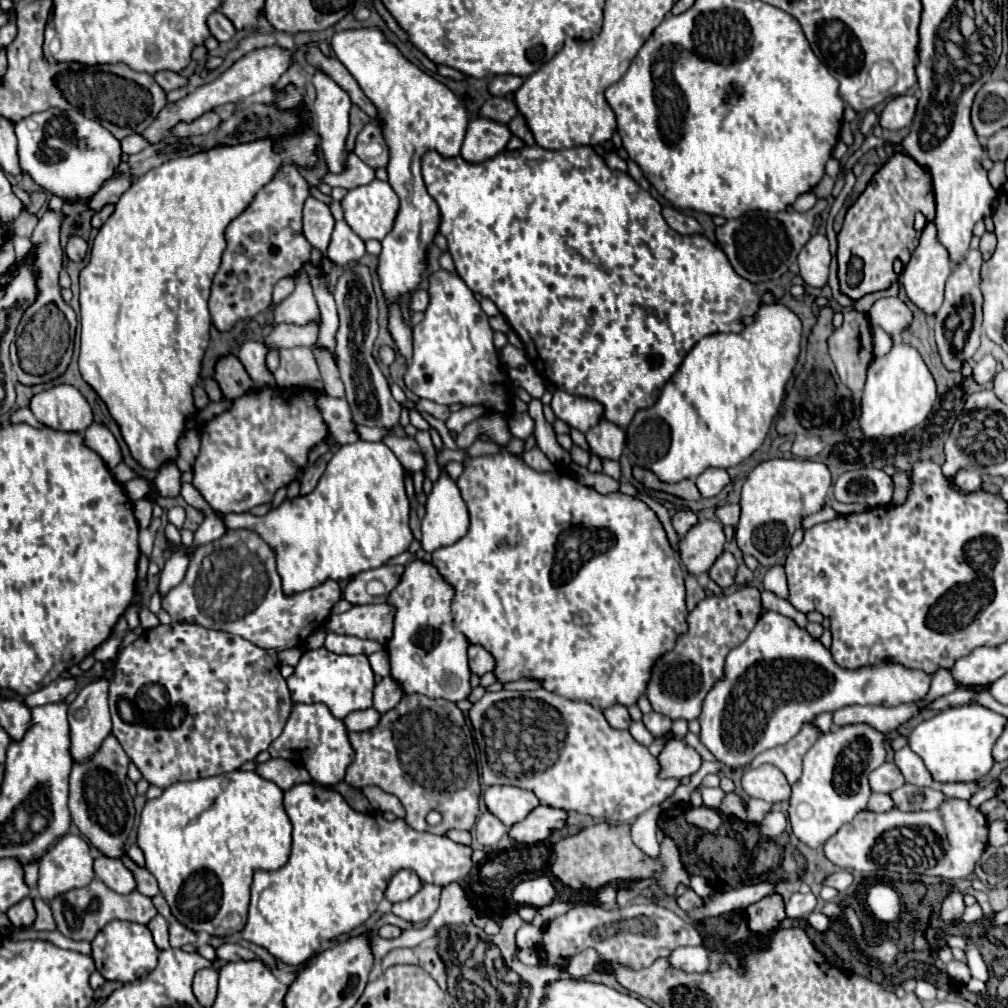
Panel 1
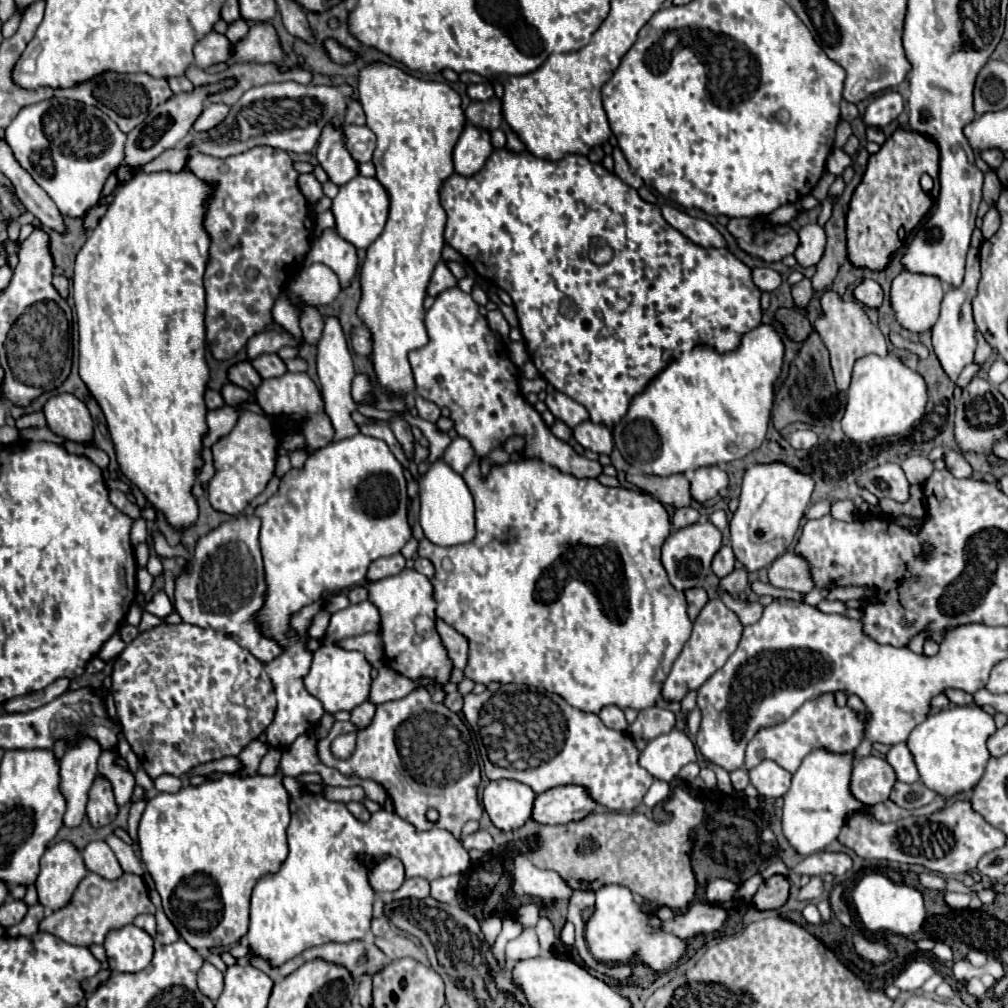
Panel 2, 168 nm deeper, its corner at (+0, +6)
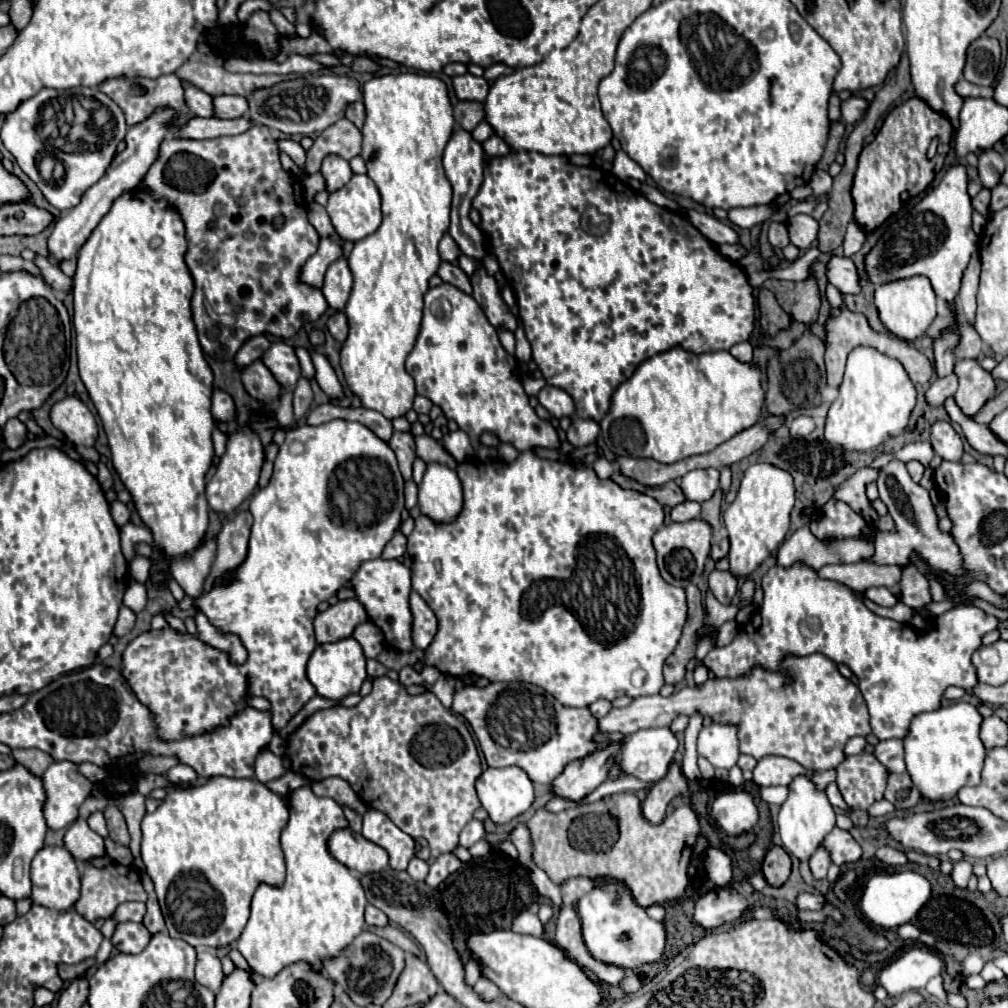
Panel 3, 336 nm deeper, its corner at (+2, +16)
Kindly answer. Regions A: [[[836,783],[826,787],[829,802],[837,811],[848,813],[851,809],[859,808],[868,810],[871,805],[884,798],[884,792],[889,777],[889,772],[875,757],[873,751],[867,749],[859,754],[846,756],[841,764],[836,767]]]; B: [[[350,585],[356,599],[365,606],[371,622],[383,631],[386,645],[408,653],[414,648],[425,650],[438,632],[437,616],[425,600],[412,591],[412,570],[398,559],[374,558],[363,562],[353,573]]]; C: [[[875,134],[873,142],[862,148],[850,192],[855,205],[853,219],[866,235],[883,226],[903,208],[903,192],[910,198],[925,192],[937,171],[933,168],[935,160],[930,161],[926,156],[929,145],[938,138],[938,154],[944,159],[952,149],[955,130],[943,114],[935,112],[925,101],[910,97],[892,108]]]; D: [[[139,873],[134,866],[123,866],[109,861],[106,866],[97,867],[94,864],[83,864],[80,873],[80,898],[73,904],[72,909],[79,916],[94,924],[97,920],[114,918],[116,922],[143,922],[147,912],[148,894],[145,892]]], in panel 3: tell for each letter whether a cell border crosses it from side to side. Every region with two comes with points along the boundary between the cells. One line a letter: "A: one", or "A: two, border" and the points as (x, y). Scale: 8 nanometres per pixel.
A: two, border (836, 784), (844, 801), (852, 808)
B: two, border (411, 590), (409, 606), (412, 613), (412, 636), (415, 647)
C: one
D: two, border (145, 903), (142, 901), (124, 901), (116, 908), (112, 915), (113, 917)

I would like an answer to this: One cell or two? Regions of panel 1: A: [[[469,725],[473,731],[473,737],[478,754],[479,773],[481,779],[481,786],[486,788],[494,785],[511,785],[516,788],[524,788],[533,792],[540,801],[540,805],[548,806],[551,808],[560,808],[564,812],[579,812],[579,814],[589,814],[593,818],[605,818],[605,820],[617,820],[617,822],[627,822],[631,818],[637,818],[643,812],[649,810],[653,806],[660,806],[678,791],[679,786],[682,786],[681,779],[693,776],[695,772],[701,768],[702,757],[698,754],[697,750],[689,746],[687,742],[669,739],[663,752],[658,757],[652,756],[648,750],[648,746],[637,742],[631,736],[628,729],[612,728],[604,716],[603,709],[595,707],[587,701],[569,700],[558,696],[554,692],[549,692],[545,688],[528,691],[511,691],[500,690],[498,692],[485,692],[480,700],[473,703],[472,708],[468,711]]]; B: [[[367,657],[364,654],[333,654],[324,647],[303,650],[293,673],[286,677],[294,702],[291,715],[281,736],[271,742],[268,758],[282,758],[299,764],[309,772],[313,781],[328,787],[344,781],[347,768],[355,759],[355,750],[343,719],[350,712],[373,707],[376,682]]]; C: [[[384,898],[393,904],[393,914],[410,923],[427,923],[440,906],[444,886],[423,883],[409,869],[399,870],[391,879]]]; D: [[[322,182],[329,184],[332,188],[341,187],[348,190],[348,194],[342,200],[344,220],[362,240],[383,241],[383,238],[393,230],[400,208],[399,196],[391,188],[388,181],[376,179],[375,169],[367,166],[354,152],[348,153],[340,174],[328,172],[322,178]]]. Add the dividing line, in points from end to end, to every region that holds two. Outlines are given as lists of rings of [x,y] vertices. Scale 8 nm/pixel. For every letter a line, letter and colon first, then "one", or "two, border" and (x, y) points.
A: two, border (658, 757), (658, 763), (661, 766), (660, 773), (663, 776), (673, 776), (679, 781)
B: two, border (294, 703), (320, 702), (338, 719), (342, 720)
C: two, border (424, 883), (409, 899), (397, 901), (393, 904)
D: two, border (376, 179), (364, 185), (353, 187), (348, 191)

